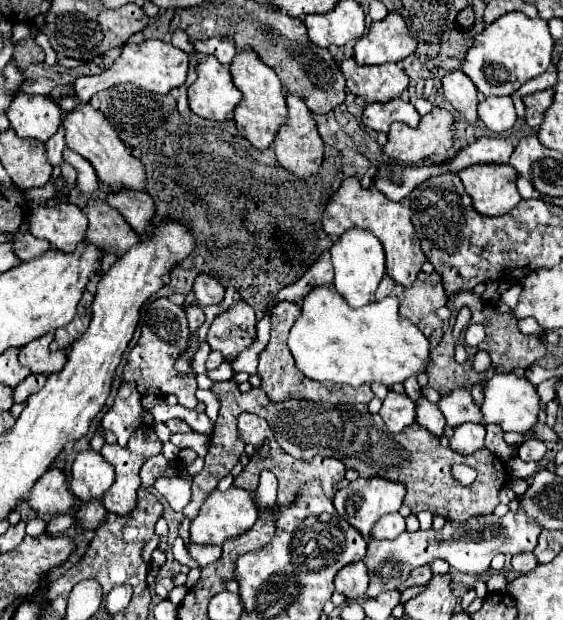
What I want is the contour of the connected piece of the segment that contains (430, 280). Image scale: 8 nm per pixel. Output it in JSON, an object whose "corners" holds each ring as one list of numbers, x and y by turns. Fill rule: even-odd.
{"corners":[[420,272,416,282,410,288,400,288,392,278,384,278,376,290,376,298,396,296,400,300,400,318,414,322,426,336,436,328,442,328,442,320,436,316,436,310,448,302,442,286,440,274]]}

